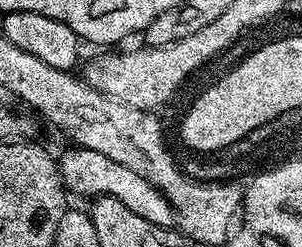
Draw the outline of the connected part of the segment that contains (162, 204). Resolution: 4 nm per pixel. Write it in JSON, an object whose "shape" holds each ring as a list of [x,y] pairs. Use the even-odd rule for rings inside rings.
{"shape":[[[71,146],[69,150],[60,155],[60,170],[62,183],[71,196],[83,195],[86,201],[93,200],[99,195],[116,197],[120,205],[132,209],[136,217],[144,217],[144,221],[152,221],[152,225],[169,228],[175,226],[172,205],[166,200],[164,193],[160,193],[160,189],[152,185],[152,181],[144,181],[140,173],[120,165],[120,161],[112,161],[112,157],[104,157],[104,153],[96,153],[96,149]]]}

